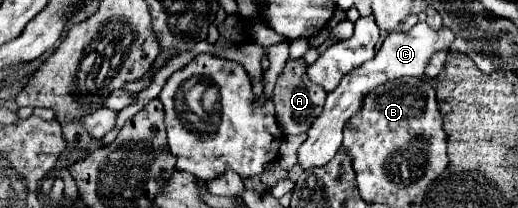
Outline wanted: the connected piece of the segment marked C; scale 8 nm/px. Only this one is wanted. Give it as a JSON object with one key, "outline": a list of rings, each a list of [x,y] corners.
{"outline":[[[417,23],[409,33],[389,33],[387,39],[383,41],[379,53],[367,61],[367,65],[363,65],[361,69],[357,71],[351,71],[347,77],[343,77],[343,81],[339,83],[339,87],[327,95],[327,103],[321,111],[321,115],[313,121],[311,129],[309,129],[309,137],[307,141],[299,147],[299,159],[297,163],[303,167],[303,169],[311,169],[311,167],[323,167],[325,163],[329,163],[339,147],[341,147],[341,141],[343,141],[343,125],[345,121],[359,111],[365,95],[375,89],[377,85],[381,83],[389,83],[389,81],[395,81],[399,77],[421,77],[425,73],[425,67],[427,67],[427,61],[431,59],[433,53],[441,51],[441,49],[447,49],[453,41],[453,31],[443,27],[441,31],[431,31],[431,27],[427,23]]]}

